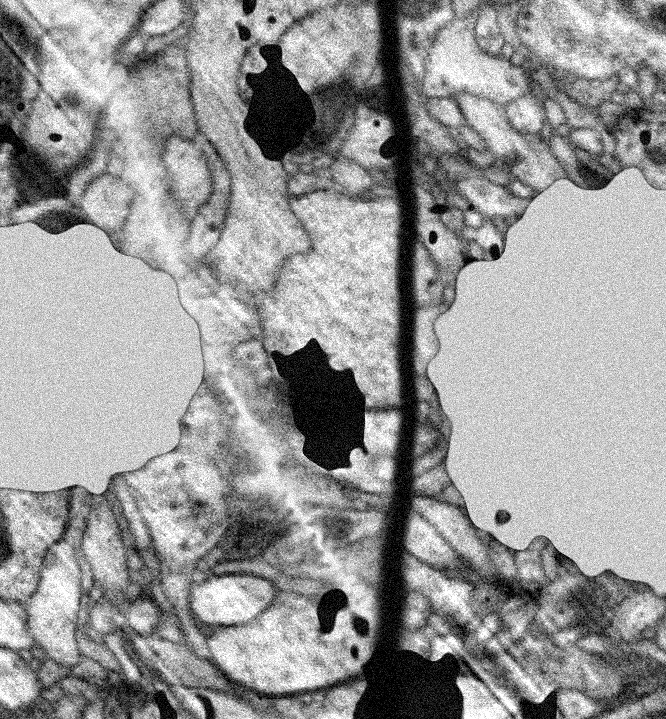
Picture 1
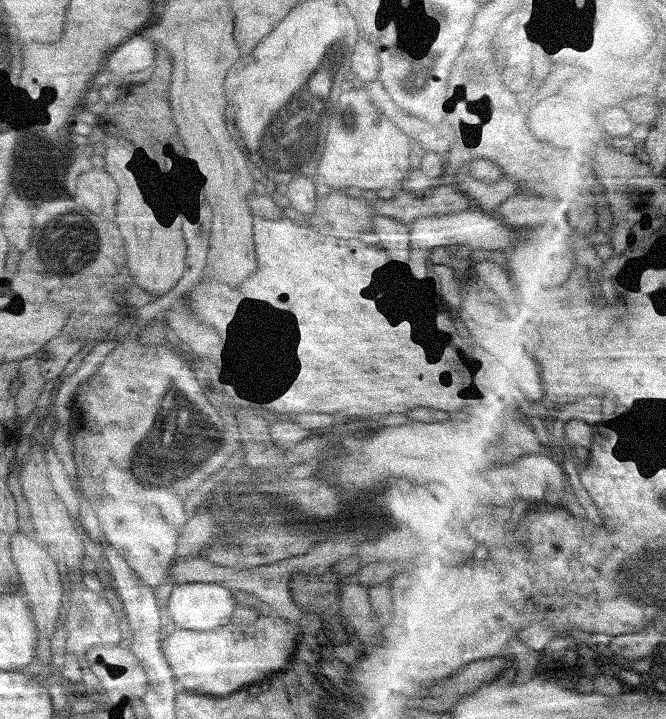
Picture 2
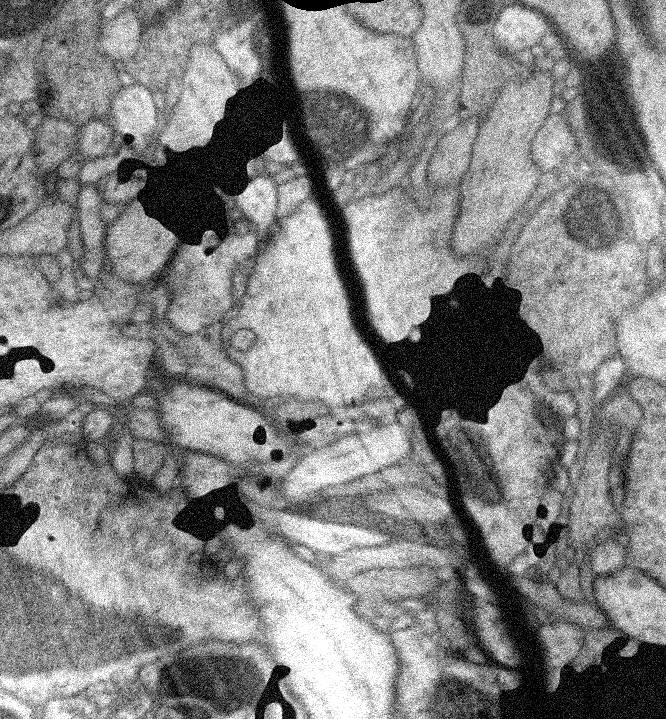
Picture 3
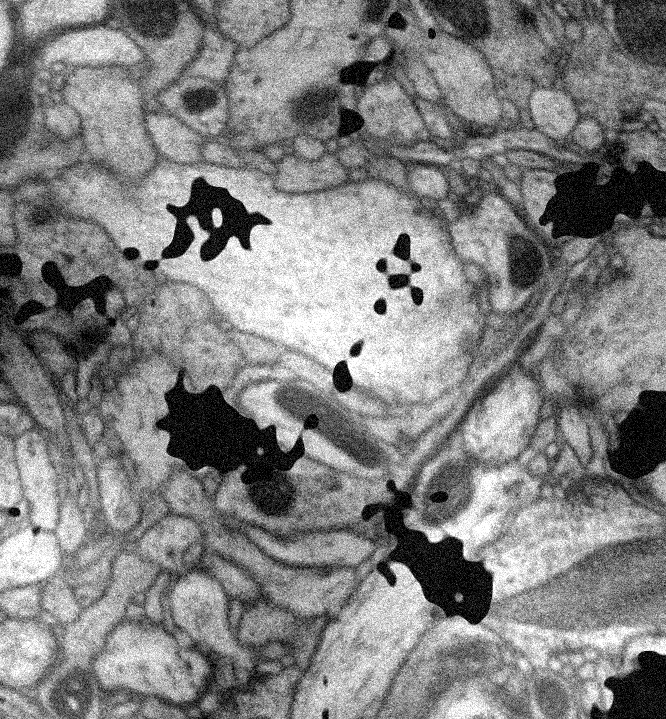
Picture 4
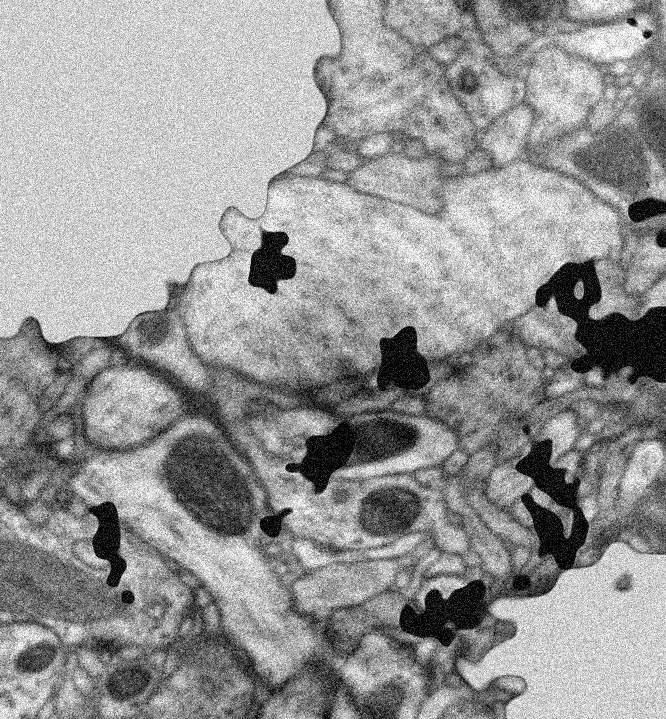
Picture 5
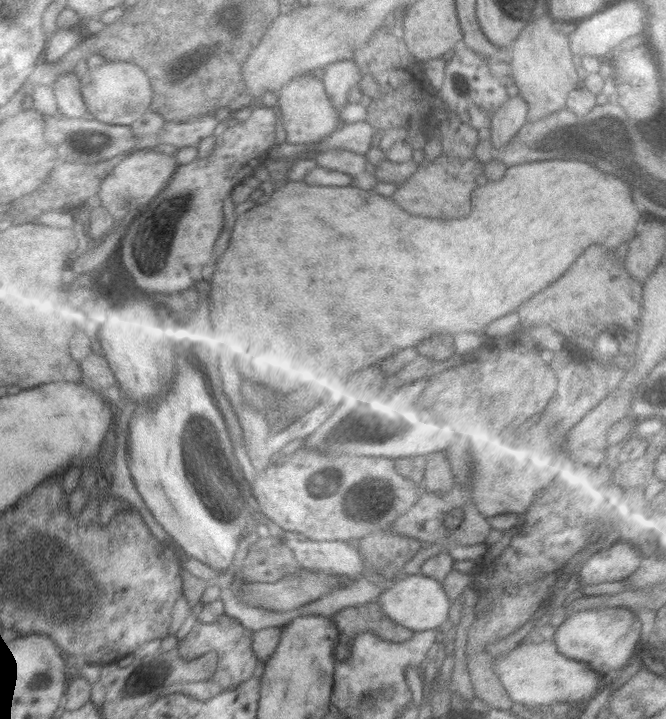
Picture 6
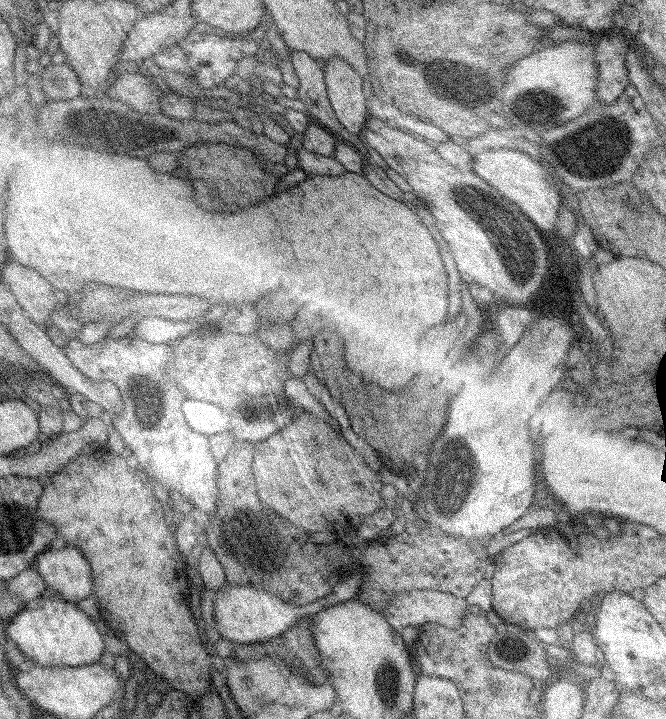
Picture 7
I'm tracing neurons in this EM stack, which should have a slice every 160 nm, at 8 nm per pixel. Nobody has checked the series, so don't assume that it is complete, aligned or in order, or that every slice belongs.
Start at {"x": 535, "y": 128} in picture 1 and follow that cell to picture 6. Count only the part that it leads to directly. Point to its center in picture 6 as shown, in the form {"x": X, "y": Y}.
{"x": 118, "y": 97}

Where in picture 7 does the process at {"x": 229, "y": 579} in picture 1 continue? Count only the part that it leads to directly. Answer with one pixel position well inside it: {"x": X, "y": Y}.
{"x": 245, "y": 616}

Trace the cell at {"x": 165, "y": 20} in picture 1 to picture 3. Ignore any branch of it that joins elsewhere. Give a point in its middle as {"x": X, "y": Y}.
{"x": 520, "y": 29}

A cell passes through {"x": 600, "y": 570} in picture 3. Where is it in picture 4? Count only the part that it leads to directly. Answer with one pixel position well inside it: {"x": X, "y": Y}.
{"x": 39, "y": 481}

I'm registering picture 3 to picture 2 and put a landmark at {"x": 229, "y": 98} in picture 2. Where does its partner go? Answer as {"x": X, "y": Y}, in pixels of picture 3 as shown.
{"x": 413, "y": 83}

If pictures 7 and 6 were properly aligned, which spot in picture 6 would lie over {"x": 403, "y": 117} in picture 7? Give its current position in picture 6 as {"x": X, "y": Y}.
{"x": 236, "y": 107}

